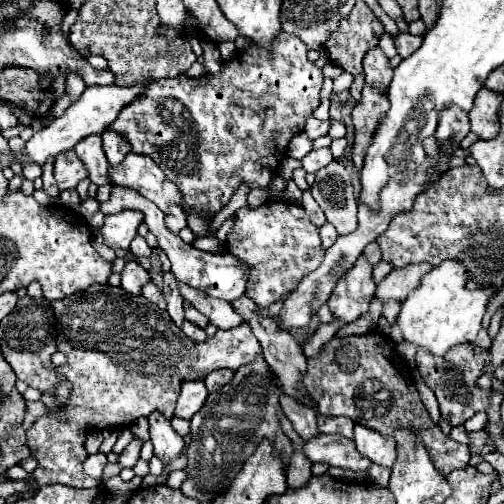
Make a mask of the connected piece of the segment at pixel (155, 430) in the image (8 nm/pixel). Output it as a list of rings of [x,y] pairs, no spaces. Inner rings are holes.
[[[152,412],[148,416],[150,422],[150,442],[154,444],[154,456],[158,456],[164,464],[170,464],[174,458],[178,458],[186,446],[184,438],[174,432],[170,422],[160,414]]]

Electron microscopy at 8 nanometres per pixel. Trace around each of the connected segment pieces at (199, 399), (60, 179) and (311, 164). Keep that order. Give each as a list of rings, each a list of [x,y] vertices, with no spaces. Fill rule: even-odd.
[[[196,380],[196,382],[184,382],[184,388],[178,396],[176,402],[176,416],[190,420],[192,414],[196,414],[196,410],[200,410],[200,406],[204,406],[204,400],[208,396],[206,384],[204,380]]]
[[[70,150],[68,154],[60,154],[54,162],[54,178],[60,190],[70,190],[76,188],[80,180],[86,178],[84,164],[76,158],[76,154]]]
[[[330,148],[312,150],[310,154],[306,154],[306,156],[302,158],[302,168],[304,168],[306,172],[316,174],[318,170],[326,168],[326,166],[328,166],[332,160],[334,160],[334,158],[332,158],[332,154],[330,154]]]

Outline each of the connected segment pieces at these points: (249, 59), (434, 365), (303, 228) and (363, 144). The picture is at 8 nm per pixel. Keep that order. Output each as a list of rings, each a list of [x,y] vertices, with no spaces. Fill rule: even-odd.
[[[280,32],[272,50],[250,46],[244,52],[236,52],[232,60],[222,64],[218,74],[204,74],[202,78],[180,74],[176,78],[150,82],[146,90],[126,104],[118,118],[108,126],[108,130],[128,140],[134,154],[150,156],[164,170],[166,178],[180,186],[190,212],[188,226],[196,236],[208,236],[210,216],[228,204],[240,182],[248,182],[252,188],[268,186],[278,172],[280,160],[286,156],[290,138],[304,130],[306,120],[320,106],[324,76],[320,68],[308,62],[306,54],[308,48],[300,38]]]
[[[470,344],[456,346],[456,348],[448,350],[448,354],[444,354],[444,356],[434,356],[434,354],[428,354],[426,350],[418,350],[418,354],[416,354],[418,372],[424,378],[424,382],[428,384],[428,388],[436,394],[440,412],[444,418],[448,418],[452,422],[452,426],[464,424],[476,412],[480,412],[480,410],[484,410],[484,406],[488,406],[488,392],[484,392],[476,386],[476,380],[484,372],[484,364],[488,360],[490,358],[486,354],[476,356],[470,350]]]
[[[266,202],[258,208],[242,206],[236,214],[232,232],[226,238],[226,250],[240,258],[250,268],[246,296],[254,300],[258,308],[288,296],[304,278],[304,274],[316,270],[324,260],[324,246],[320,240],[320,228],[312,224],[304,208],[288,202]]]
[[[364,84],[362,88],[362,100],[352,110],[352,122],[354,122],[354,148],[352,148],[352,162],[356,170],[360,170],[364,162],[364,154],[368,148],[368,142],[372,140],[372,134],[376,130],[376,122],[380,120],[380,114],[388,110],[388,98],[382,88],[376,88],[372,84]]]

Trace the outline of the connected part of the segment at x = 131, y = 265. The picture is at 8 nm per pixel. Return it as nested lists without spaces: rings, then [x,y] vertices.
[[[126,262],[126,266],[120,272],[120,276],[122,276],[122,288],[128,294],[134,294],[134,296],[138,296],[142,286],[144,286],[144,282],[150,280],[150,274],[138,262]]]

